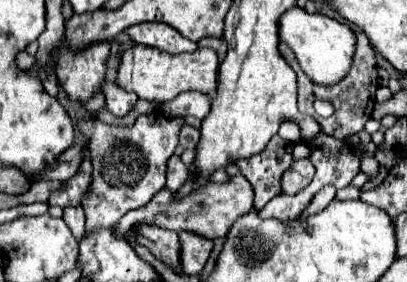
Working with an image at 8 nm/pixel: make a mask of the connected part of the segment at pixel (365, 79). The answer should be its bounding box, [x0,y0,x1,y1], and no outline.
[279,45,379,139]

